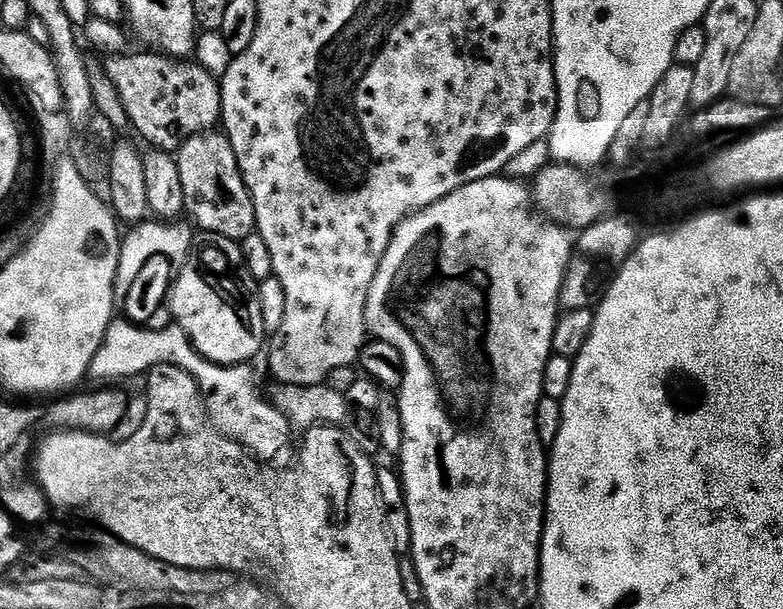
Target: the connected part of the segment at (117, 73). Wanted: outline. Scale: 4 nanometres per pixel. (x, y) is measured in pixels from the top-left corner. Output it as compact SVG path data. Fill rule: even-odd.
M145 53L109 57L105 61L104 74L117 90L133 130L135 128L150 144L149 147L175 153L193 136L184 132L184 124L176 120L176 112L180 112L180 96L176 96L176 88L180 88L184 80L192 80L192 76L206 76L209 72L197 62L168 57L163 53Z

